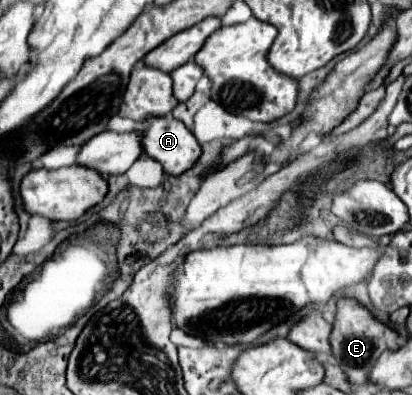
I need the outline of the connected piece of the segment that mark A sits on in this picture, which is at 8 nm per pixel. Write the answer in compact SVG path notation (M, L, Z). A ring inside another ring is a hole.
M147 116L145 124L141 146L151 158L161 162L167 174L179 176L197 162L201 146L181 120L173 116Z

